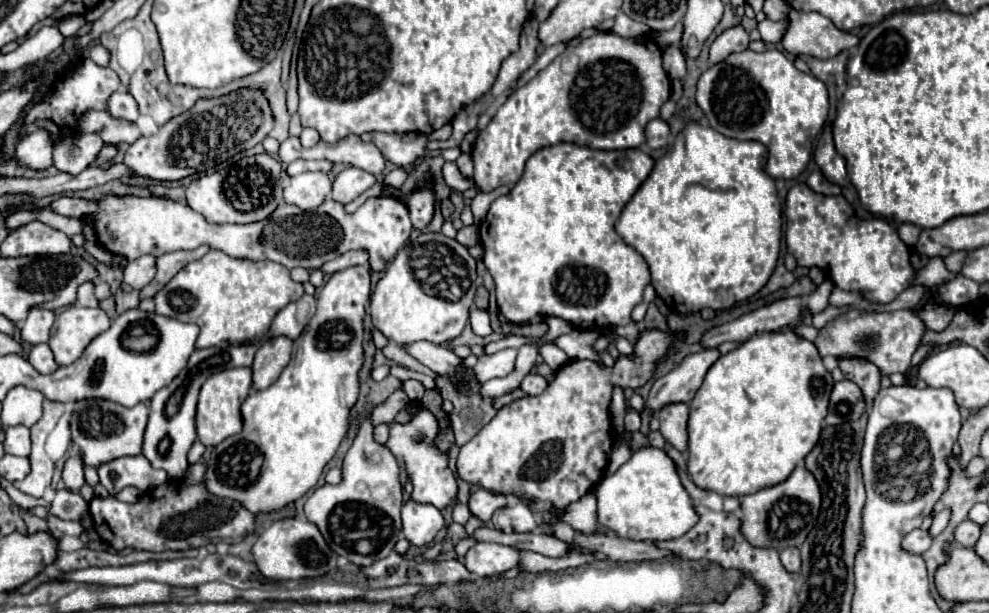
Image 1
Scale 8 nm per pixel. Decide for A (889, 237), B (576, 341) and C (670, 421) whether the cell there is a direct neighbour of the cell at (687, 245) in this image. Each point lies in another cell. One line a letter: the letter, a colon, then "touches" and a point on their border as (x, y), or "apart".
A: touches (783, 211)
B: apart
C: apart

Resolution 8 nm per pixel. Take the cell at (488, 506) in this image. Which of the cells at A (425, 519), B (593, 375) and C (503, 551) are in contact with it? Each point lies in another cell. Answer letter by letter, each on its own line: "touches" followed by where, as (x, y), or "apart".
A: apart
B: touches (491, 491)
C: apart

